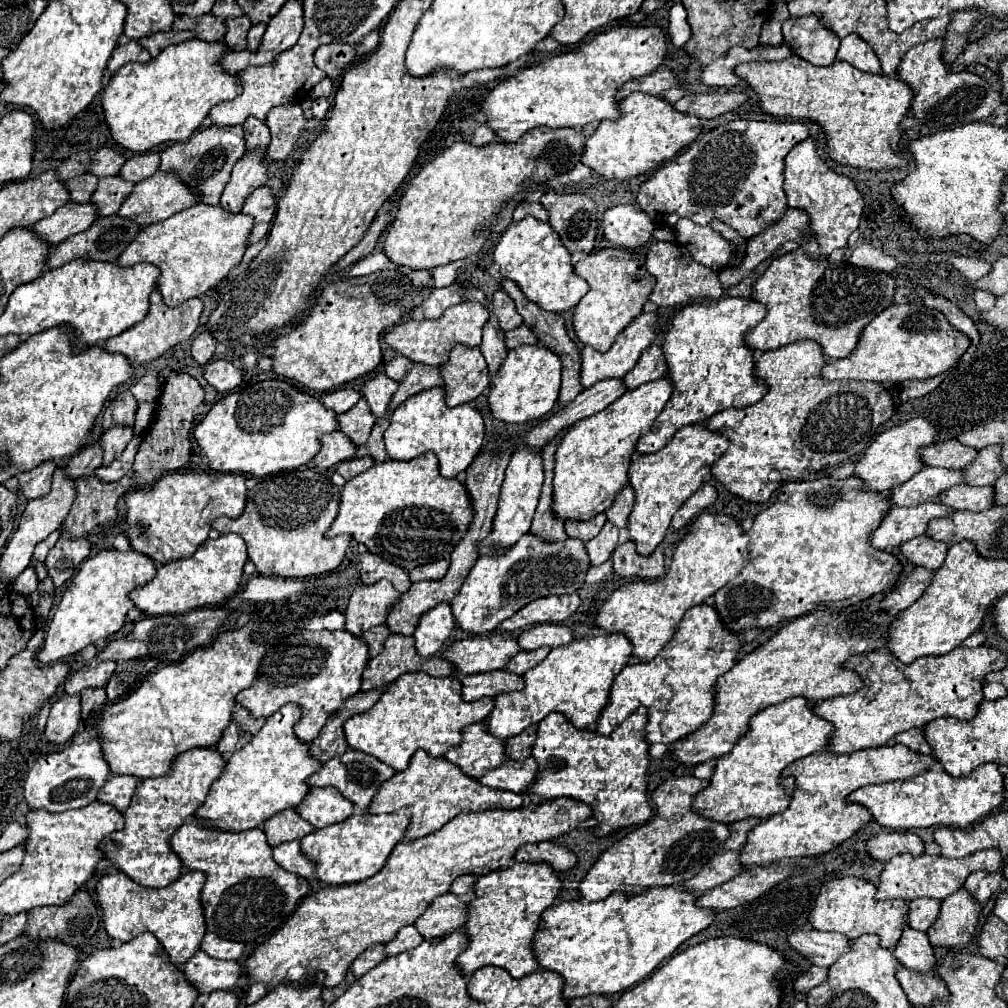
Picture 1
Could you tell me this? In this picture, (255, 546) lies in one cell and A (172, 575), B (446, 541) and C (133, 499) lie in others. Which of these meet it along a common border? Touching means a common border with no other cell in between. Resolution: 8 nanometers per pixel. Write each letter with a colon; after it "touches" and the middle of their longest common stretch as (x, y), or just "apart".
A: touches (242, 538)
B: touches (334, 519)
C: touches (240, 513)

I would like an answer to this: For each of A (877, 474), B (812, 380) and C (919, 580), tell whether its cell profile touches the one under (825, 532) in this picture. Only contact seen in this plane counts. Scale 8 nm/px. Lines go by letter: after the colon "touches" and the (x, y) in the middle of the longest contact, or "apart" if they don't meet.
A: touches (864, 486)
B: touches (795, 480)
C: touches (891, 590)

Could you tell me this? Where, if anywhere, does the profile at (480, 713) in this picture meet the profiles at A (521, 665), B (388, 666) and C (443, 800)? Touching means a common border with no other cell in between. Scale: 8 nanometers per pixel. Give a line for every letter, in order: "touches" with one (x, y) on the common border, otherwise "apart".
A: apart
B: touches (425, 673)
C: touches (413, 755)

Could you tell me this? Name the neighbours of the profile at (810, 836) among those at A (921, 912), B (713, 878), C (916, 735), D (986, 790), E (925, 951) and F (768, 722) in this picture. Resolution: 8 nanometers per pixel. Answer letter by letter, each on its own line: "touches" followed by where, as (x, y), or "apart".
A: apart
B: touches (741, 860)
C: touches (911, 749)
D: touches (875, 784)
E: apart
F: touches (794, 780)

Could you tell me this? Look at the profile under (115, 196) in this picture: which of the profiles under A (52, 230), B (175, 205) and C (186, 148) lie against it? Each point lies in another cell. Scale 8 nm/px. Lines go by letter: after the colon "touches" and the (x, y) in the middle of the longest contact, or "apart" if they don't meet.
A: touches (96, 207)
B: touches (126, 197)
C: apart

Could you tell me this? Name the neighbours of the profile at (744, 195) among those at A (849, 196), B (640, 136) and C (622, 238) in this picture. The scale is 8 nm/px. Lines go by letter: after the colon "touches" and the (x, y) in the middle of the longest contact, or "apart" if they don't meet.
A: touches (784, 169)
B: touches (677, 154)
C: touches (647, 214)

